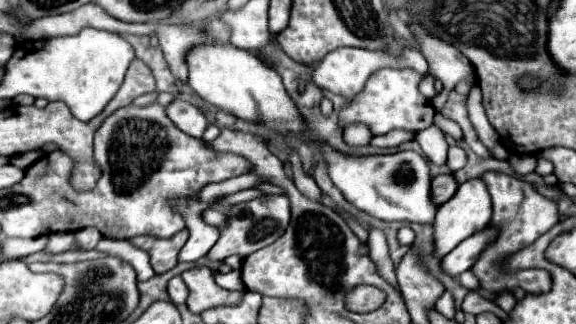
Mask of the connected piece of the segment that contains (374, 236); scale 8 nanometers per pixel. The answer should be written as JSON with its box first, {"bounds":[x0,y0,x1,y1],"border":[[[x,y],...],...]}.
{"bounds":[367,226,399,288],"border":[[[371,226],[367,232],[369,232],[367,246],[369,246],[371,258],[373,258],[373,260],[377,262],[377,266],[379,266],[381,276],[383,276],[389,284],[393,284],[395,288],[399,288],[397,282],[395,282],[395,274],[393,274],[395,266],[393,266],[393,262],[391,262],[391,258],[389,258],[389,250],[387,250],[385,234],[383,234],[379,228],[373,228],[373,226]]]}

